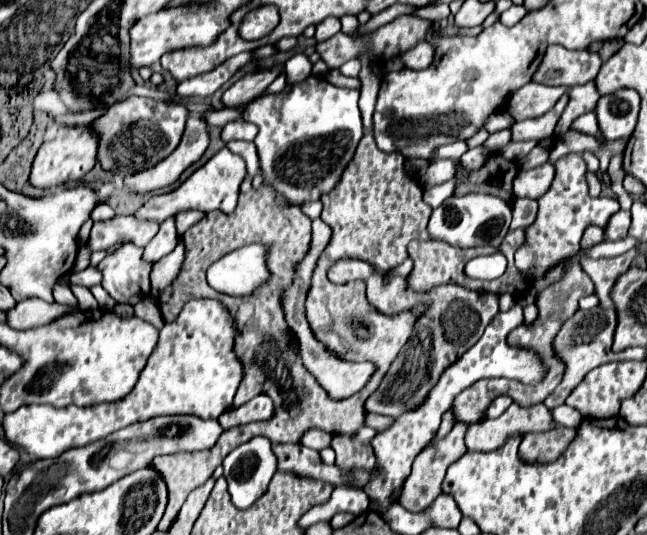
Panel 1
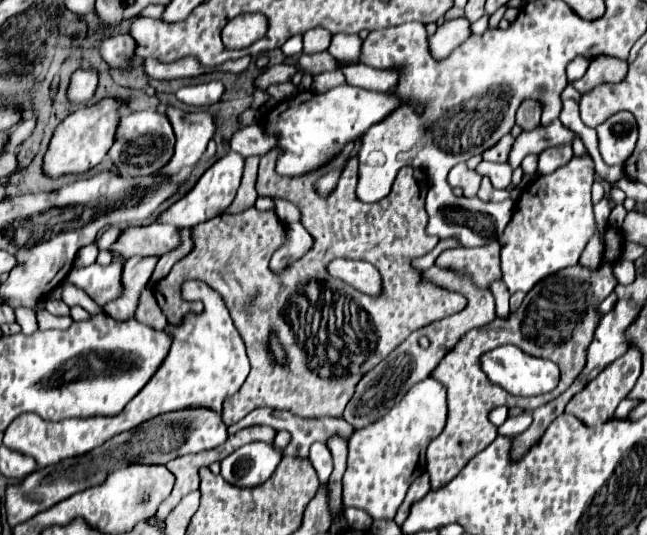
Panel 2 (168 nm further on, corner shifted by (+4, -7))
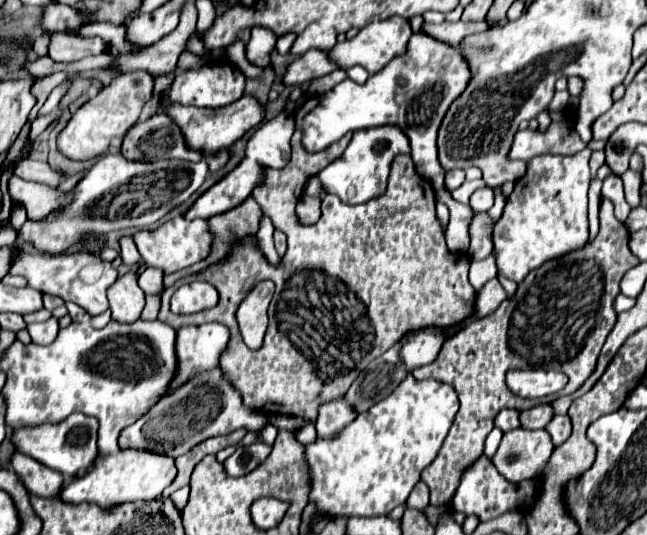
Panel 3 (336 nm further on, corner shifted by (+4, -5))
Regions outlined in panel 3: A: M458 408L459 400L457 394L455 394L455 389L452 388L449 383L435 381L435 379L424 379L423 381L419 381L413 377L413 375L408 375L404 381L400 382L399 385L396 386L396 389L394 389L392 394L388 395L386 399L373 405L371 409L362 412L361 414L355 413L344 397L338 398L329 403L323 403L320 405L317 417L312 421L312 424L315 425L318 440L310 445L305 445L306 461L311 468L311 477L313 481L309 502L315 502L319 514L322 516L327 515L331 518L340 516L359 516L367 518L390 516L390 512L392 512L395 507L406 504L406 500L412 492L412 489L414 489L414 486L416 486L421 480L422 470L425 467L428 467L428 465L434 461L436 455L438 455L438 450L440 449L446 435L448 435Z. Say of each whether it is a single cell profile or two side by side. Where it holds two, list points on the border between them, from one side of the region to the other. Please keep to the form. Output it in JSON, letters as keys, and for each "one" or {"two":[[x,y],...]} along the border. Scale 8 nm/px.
{"A":{"two":[[357,414],[337,436],[331,439],[318,437]]}}

